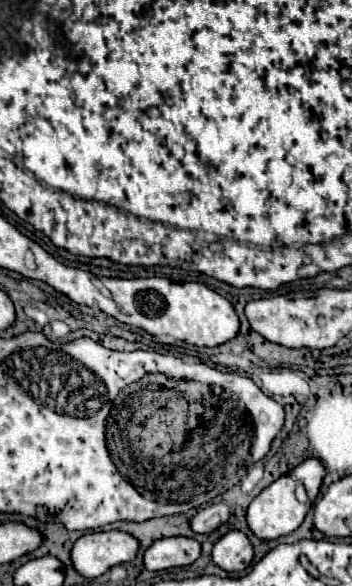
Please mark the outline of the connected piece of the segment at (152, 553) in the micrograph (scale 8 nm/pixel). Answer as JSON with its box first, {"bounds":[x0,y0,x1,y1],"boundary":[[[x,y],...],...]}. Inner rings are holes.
{"bounds":[144,538,200,570],"boundary":[[[160,538],[144,552],[144,566],[148,570],[166,570],[190,566],[200,556],[200,544],[194,538]]]}

